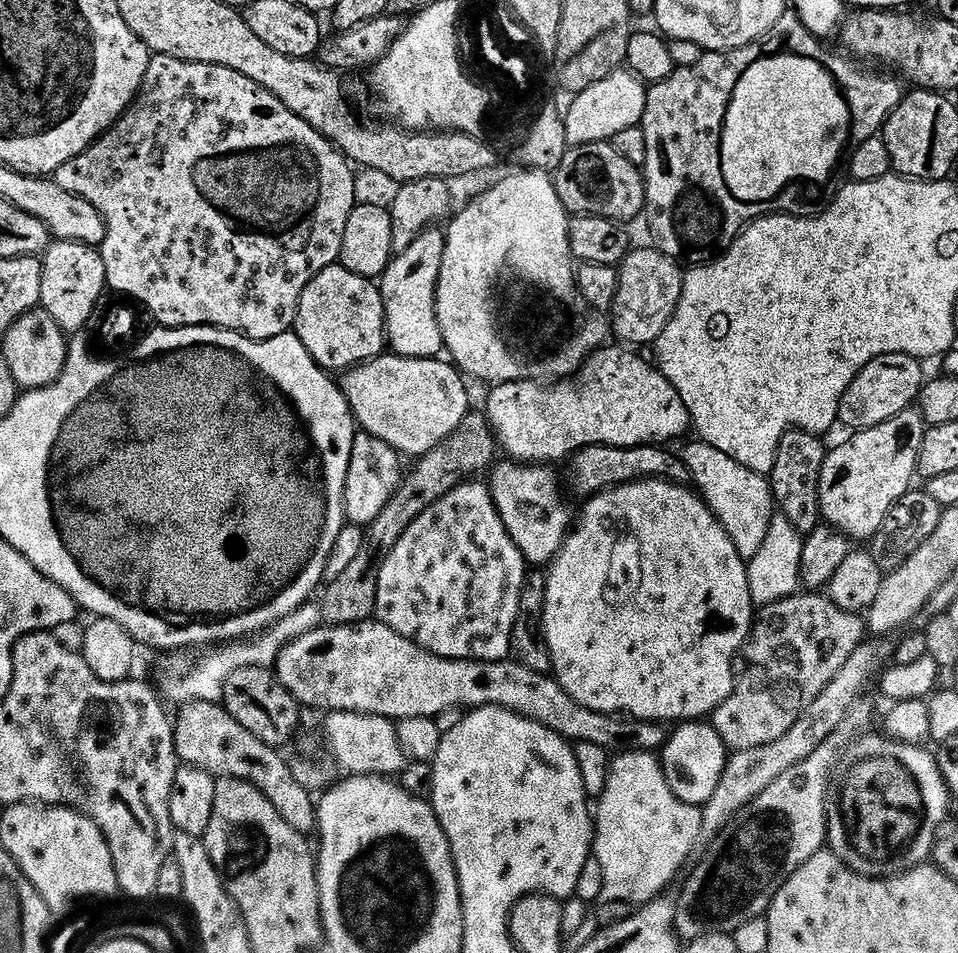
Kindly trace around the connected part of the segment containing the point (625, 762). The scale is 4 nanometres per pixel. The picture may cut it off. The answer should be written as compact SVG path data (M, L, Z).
M624 750L612 760L608 768L608 777L604 780L604 792L600 796L600 802L594 808L594 858L599 862L602 870L602 882L600 883L600 896L608 902L634 902L636 906L645 905L655 897L659 897L663 890L676 876L676 872L685 864L686 858L692 852L696 839L700 836L700 827L706 824L705 813L699 807L686 804L676 797L673 781L669 780L667 771L661 757L655 751Z

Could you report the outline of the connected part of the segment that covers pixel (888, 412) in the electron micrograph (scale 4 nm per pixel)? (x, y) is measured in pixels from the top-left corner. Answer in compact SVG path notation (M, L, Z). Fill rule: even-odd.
M891 352L874 358L853 378L840 402L841 413L845 417L848 415L857 424L857 429L863 430L886 422L913 407L919 401L920 391L926 383L924 368L919 363L923 364L917 357L907 356L905 352Z

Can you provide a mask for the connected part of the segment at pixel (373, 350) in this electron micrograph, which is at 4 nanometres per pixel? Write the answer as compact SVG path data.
M343 263L329 264L316 273L295 301L294 316L295 312L296 336L329 373L343 373L367 364L375 356L385 355L384 299L380 288L369 277L352 272Z

